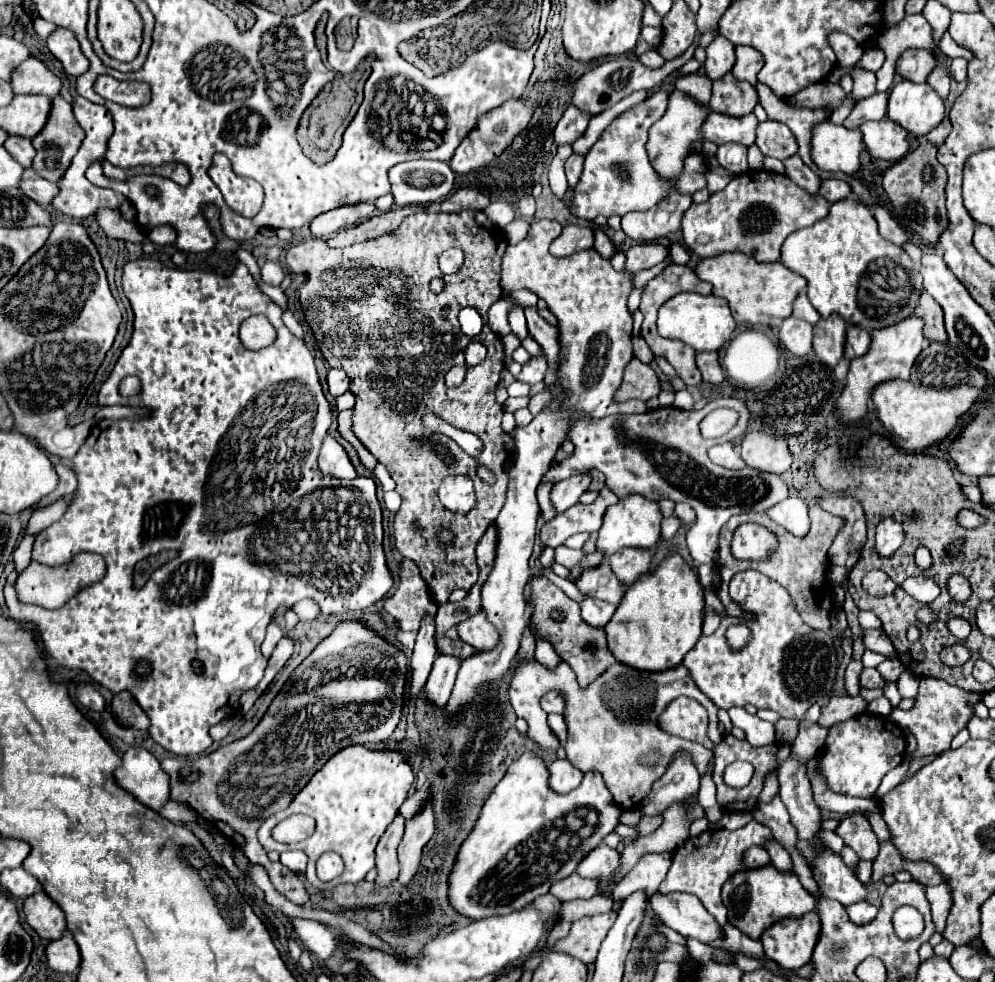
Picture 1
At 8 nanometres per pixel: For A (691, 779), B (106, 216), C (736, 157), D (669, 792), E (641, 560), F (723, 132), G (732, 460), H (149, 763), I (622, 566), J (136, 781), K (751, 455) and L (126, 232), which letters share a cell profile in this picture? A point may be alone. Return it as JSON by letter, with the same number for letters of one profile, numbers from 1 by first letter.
{"A":1,"B":2,"C":3,"D":1,"E":4,"F":5,"G":6,"H":7,"I":4,"J":7,"K":8,"L":2}

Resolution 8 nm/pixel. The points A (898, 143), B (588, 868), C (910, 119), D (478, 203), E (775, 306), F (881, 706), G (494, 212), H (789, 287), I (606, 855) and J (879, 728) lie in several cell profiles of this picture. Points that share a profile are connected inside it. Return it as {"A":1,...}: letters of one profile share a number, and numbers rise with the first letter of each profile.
{"A":1,"B":2,"C":3,"D":4,"E":5,"F":6,"G":7,"H":5,"I":2,"J":8}

